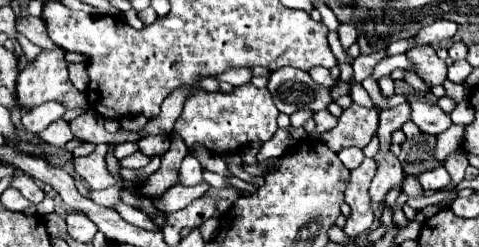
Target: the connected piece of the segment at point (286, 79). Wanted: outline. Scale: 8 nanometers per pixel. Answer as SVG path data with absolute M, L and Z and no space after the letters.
M284 66L270 74L268 90L276 108L284 114L292 114L300 108L310 108L314 112L324 110L330 104L330 90L316 84L308 72Z

